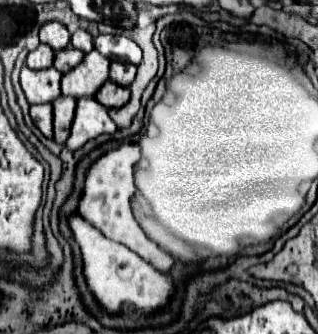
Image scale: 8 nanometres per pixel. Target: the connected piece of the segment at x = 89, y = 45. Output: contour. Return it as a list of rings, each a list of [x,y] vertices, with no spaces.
[[[78,29],[76,33],[72,33],[72,47],[74,49],[80,49],[80,51],[84,51],[84,53],[90,53],[92,49],[94,49],[94,43],[92,43],[92,35],[88,33],[88,31],[84,31],[84,29]]]

